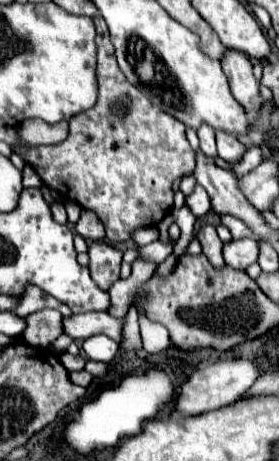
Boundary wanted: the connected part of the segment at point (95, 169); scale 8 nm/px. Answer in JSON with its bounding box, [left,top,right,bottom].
[20,16,196,244]

